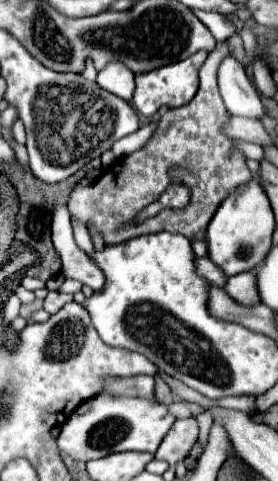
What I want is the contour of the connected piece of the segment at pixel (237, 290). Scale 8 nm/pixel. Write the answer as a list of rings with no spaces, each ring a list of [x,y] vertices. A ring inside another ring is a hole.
[[[255,270],[231,276],[229,282],[227,282],[227,286],[225,286],[225,290],[227,290],[227,294],[229,294],[231,298],[235,298],[237,302],[241,302],[241,304],[245,304],[245,306],[253,306],[253,304],[261,302],[259,292],[257,292]]]

